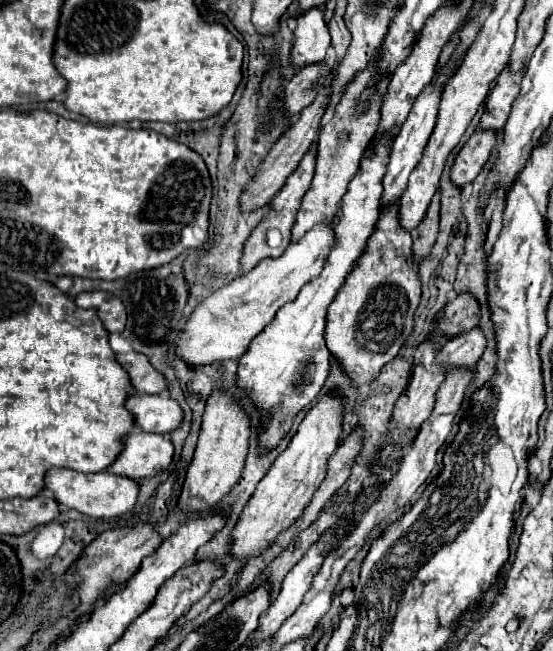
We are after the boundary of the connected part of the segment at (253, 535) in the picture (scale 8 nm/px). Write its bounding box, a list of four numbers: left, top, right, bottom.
[232,394,342,562]

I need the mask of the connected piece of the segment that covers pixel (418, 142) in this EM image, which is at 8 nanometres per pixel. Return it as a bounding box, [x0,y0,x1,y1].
[380,66,452,208]

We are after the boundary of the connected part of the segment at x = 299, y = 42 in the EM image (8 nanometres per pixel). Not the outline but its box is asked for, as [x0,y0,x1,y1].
[290,8,330,66]

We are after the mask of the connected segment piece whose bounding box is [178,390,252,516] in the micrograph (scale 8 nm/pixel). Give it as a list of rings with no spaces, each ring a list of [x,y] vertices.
[[[214,390],[206,404],[198,446],[196,446],[194,458],[188,466],[186,482],[184,482],[184,488],[180,494],[180,502],[178,502],[180,508],[188,516],[192,516],[196,512],[208,512],[226,494],[230,494],[230,490],[234,488],[234,484],[238,482],[238,478],[242,474],[244,460],[248,454],[250,434],[252,434],[252,426],[250,426],[248,414],[224,392]]]

